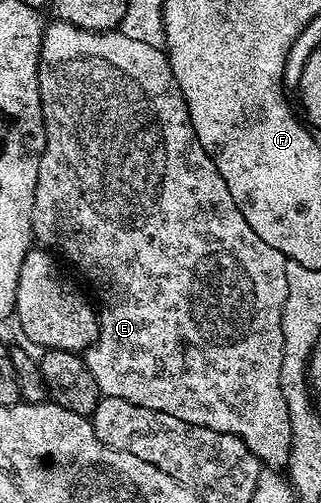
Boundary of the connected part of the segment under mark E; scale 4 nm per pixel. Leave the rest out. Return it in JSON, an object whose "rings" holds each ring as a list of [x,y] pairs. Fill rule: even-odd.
{"rings":[[[56,19],[54,23],[48,23],[43,29],[43,45],[39,55],[39,93],[43,121],[47,127],[47,145],[37,170],[31,230],[40,245],[54,250],[77,271],[83,272],[84,278],[95,287],[99,295],[99,333],[95,341],[85,349],[89,374],[93,374],[103,396],[125,398],[125,402],[173,414],[173,418],[181,418],[181,422],[240,436],[251,453],[266,467],[267,464],[271,467],[268,469],[286,469],[291,453],[291,423],[289,406],[285,406],[285,394],[281,394],[281,314],[287,293],[287,257],[281,254],[281,250],[273,250],[269,242],[264,242],[253,231],[253,226],[245,222],[245,214],[237,210],[237,202],[233,202],[233,194],[229,194],[225,178],[221,178],[213,158],[209,158],[193,130],[187,103],[177,86],[177,78],[166,51],[162,47],[149,46],[148,43],[127,38],[120,30],[94,32],[79,28],[67,20]]]}

